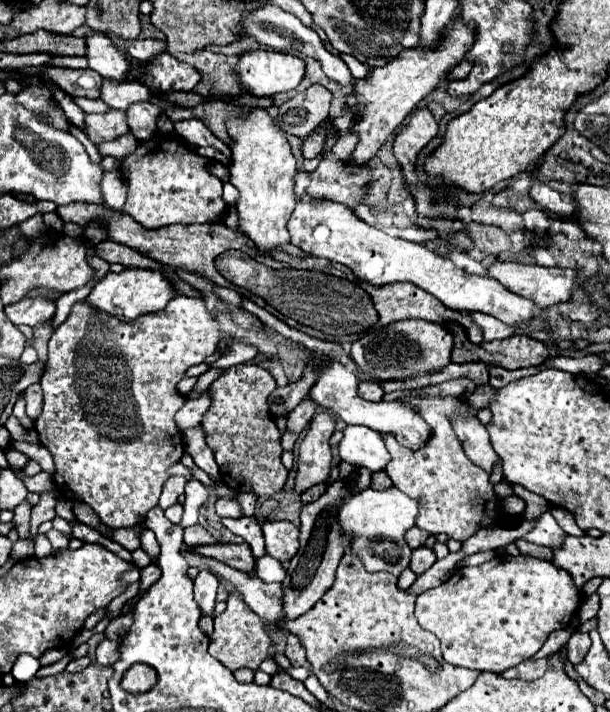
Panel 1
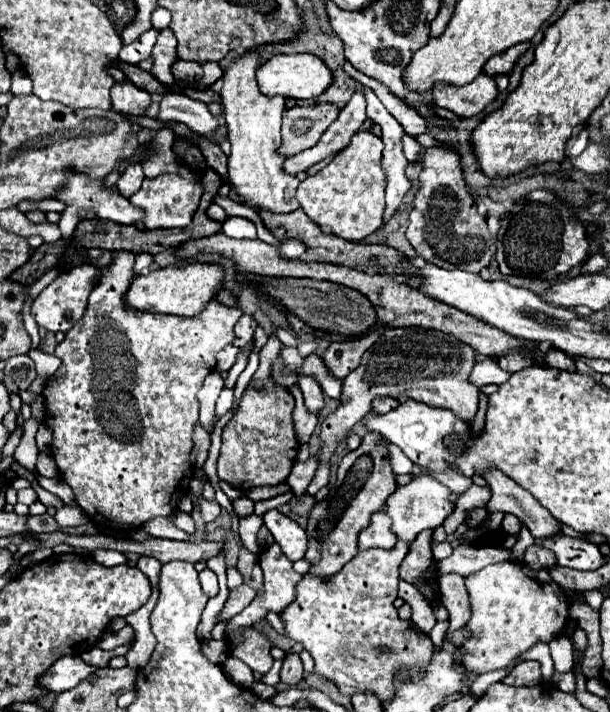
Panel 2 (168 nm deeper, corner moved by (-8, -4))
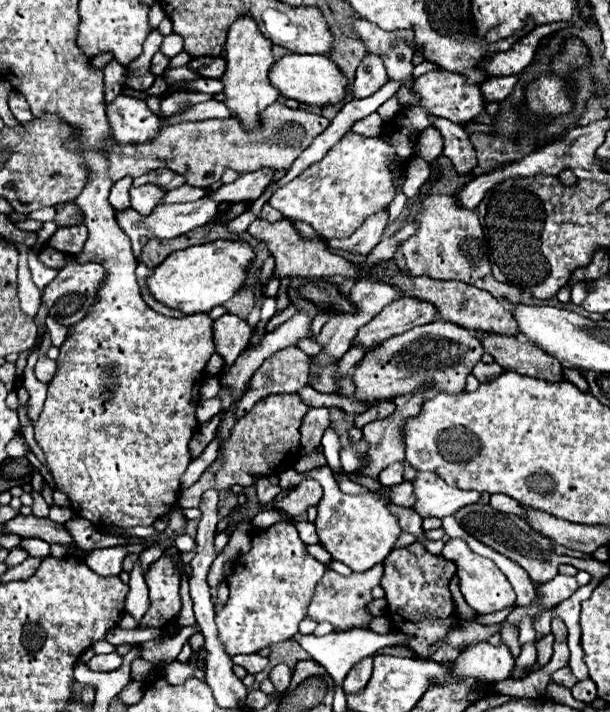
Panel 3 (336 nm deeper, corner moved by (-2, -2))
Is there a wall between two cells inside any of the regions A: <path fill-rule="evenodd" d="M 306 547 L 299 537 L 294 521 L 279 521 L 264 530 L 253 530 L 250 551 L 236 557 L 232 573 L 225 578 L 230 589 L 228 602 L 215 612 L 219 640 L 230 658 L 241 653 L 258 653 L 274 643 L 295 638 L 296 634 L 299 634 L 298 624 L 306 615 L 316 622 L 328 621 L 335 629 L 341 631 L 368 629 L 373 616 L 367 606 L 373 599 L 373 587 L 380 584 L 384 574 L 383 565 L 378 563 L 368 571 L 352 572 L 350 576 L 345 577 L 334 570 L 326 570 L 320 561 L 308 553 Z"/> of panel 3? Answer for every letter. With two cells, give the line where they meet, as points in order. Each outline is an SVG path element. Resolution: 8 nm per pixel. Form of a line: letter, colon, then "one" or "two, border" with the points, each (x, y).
A: two, border (327, 570), (315, 585), (305, 611), (307, 614)

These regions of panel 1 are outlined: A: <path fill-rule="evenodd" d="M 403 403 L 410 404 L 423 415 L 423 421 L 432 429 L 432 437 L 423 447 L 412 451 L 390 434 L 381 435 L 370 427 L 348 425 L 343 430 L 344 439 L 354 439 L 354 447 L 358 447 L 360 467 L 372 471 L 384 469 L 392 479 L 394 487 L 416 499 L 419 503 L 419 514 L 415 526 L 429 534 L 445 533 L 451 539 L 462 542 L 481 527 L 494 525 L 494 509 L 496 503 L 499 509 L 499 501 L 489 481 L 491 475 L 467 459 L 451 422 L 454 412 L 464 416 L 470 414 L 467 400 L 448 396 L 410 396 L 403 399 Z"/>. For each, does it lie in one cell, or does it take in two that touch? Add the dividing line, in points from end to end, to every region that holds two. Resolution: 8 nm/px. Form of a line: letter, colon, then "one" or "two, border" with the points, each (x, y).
A: two, border (381, 435), (385, 449), (390, 455), (385, 468)

